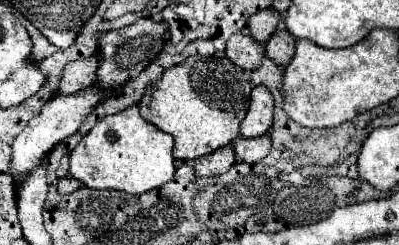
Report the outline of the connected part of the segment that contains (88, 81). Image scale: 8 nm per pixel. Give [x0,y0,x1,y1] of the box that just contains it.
[58,55,98,95]

